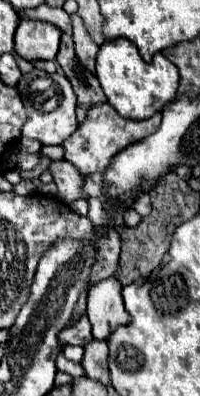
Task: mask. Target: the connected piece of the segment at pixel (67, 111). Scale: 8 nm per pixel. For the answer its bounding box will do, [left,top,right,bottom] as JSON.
[18,75,78,145]

